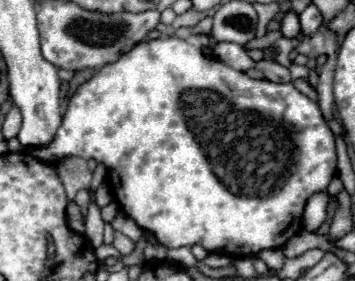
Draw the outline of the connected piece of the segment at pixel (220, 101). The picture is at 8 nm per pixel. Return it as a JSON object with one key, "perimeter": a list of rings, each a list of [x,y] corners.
{"perimeter":[[[176,36],[144,40],[144,42],[136,44],[130,52],[122,54],[116,62],[106,64],[100,70],[96,70],[90,80],[86,80],[84,84],[80,84],[76,88],[76,92],[68,104],[68,110],[62,118],[62,126],[58,128],[52,144],[34,148],[32,156],[42,162],[58,162],[66,156],[80,156],[86,160],[94,158],[96,162],[100,162],[108,168],[108,182],[112,186],[116,202],[120,202],[120,206],[122,206],[122,212],[128,214],[142,230],[152,232],[160,244],[164,244],[168,248],[202,244],[208,252],[220,252],[230,258],[256,256],[256,252],[260,252],[264,248],[282,248],[294,234],[300,232],[300,218],[302,218],[306,200],[314,192],[326,190],[336,172],[334,136],[320,112],[318,102],[310,100],[302,92],[298,92],[292,84],[274,84],[270,80],[252,80],[244,72],[238,72],[238,70],[222,64],[216,58],[204,56],[200,48],[188,44],[186,40],[180,40]]]}

